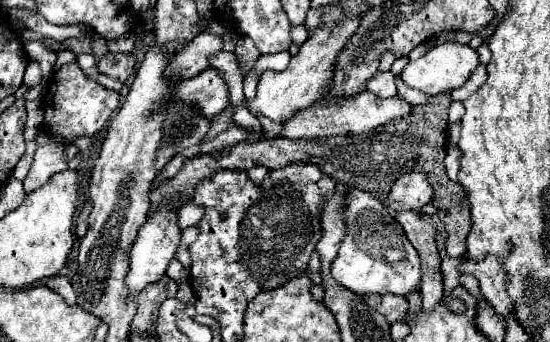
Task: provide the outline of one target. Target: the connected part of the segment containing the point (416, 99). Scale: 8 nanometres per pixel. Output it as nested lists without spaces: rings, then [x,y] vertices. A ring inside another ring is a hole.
[[[396,76],[395,83],[399,95],[402,95],[407,102],[413,105],[424,105],[428,103],[429,96],[425,95],[421,91],[418,91],[417,89],[412,89],[411,87],[405,85],[400,76]]]

